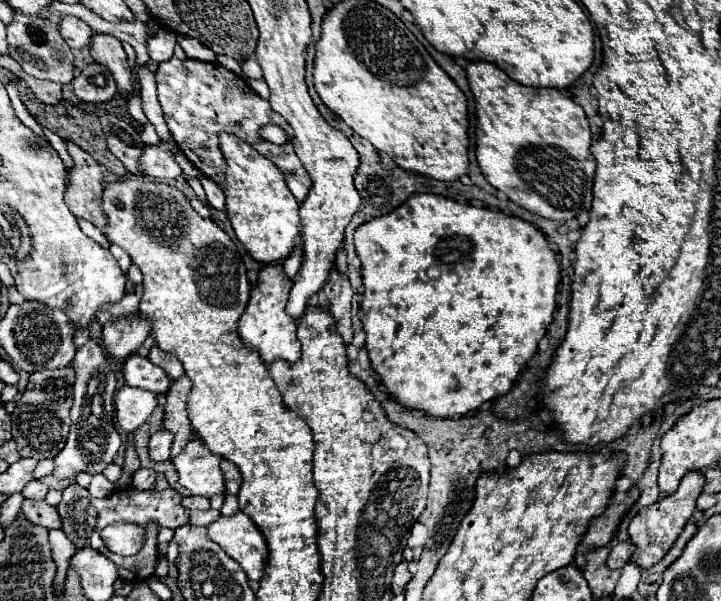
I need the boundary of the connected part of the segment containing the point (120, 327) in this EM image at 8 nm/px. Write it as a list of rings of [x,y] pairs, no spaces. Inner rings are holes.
[[[137,317],[133,323],[107,323],[103,327],[103,345],[105,351],[115,359],[115,365],[121,369],[125,365],[125,359],[141,347],[145,337],[149,335],[149,323],[145,319]]]

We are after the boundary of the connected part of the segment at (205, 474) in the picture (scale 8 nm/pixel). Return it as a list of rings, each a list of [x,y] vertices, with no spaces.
[[[199,437],[185,447],[185,453],[171,459],[179,471],[179,483],[197,497],[225,497],[225,483],[219,469],[221,457],[213,455]]]

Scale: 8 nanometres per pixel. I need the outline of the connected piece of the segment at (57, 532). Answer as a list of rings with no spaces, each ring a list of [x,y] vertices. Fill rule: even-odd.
[[[51,529],[49,541],[53,547],[53,559],[57,563],[57,569],[69,569],[69,555],[73,555],[75,551],[73,543],[69,543],[69,539],[61,529]]]

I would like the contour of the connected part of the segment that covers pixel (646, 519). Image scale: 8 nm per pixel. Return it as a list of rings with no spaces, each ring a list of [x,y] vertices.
[[[689,471],[689,475],[685,475],[681,479],[681,485],[673,495],[663,495],[653,505],[639,509],[639,513],[633,517],[633,521],[629,525],[631,543],[637,547],[633,553],[633,559],[631,559],[633,563],[637,563],[641,569],[649,569],[665,555],[665,551],[673,545],[673,541],[683,531],[683,525],[695,511],[695,503],[703,491],[703,485],[705,485],[705,475],[701,471]]]

